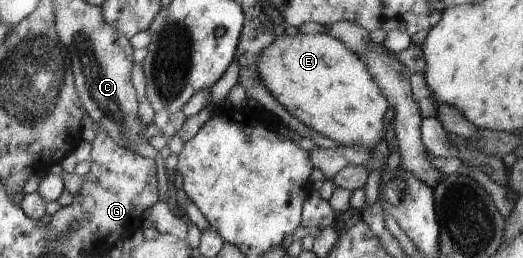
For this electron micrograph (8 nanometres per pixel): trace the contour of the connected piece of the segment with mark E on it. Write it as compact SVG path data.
M279 31L272 44L260 53L256 68L270 94L292 116L323 137L334 139L340 145L361 146L372 150L384 139L382 130L384 130L384 114L389 108L388 101L382 96L365 62L330 34L299 32L295 36L289 36Z

